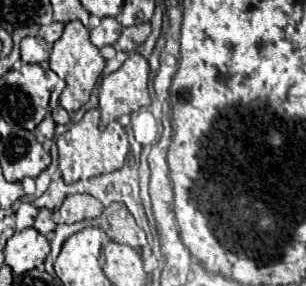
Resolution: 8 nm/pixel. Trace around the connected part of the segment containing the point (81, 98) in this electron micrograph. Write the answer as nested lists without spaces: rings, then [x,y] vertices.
[[[72,20],[66,24],[64,34],[54,42],[52,54],[50,54],[50,68],[66,80],[66,88],[60,94],[60,106],[66,108],[68,112],[76,112],[82,104],[88,102],[90,92],[94,88],[94,84],[98,82],[102,70],[104,70],[104,58],[100,54],[100,50],[90,42],[88,36],[88,28],[80,22],[80,20]]]

